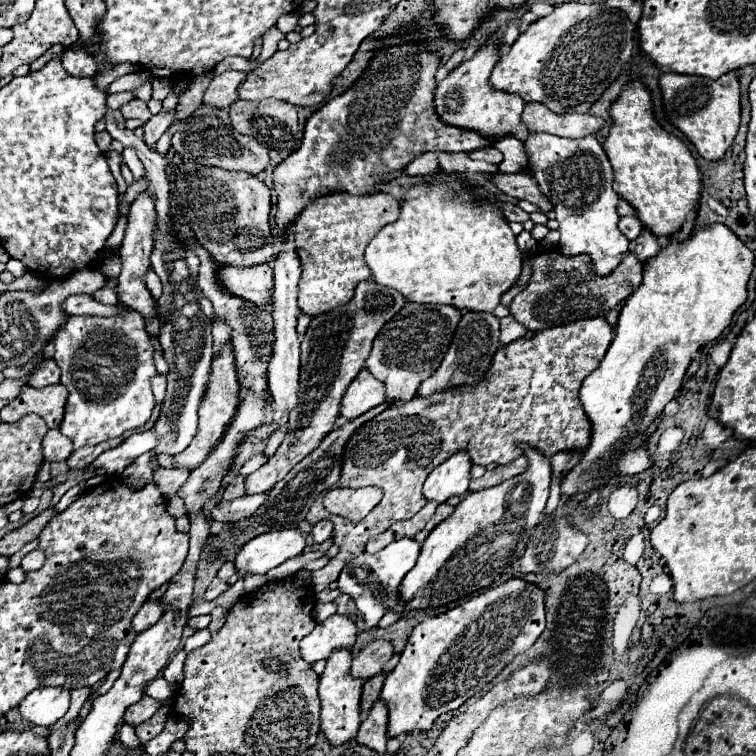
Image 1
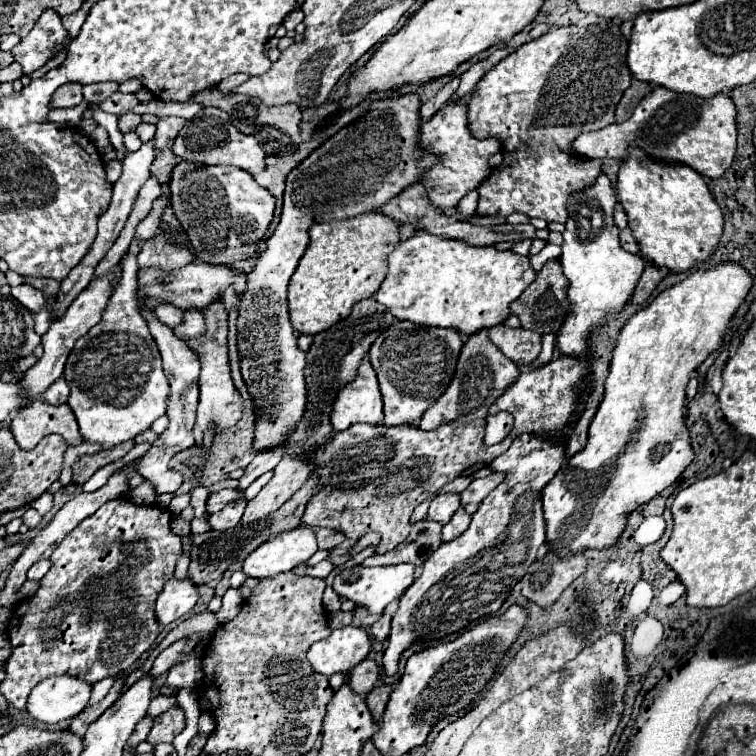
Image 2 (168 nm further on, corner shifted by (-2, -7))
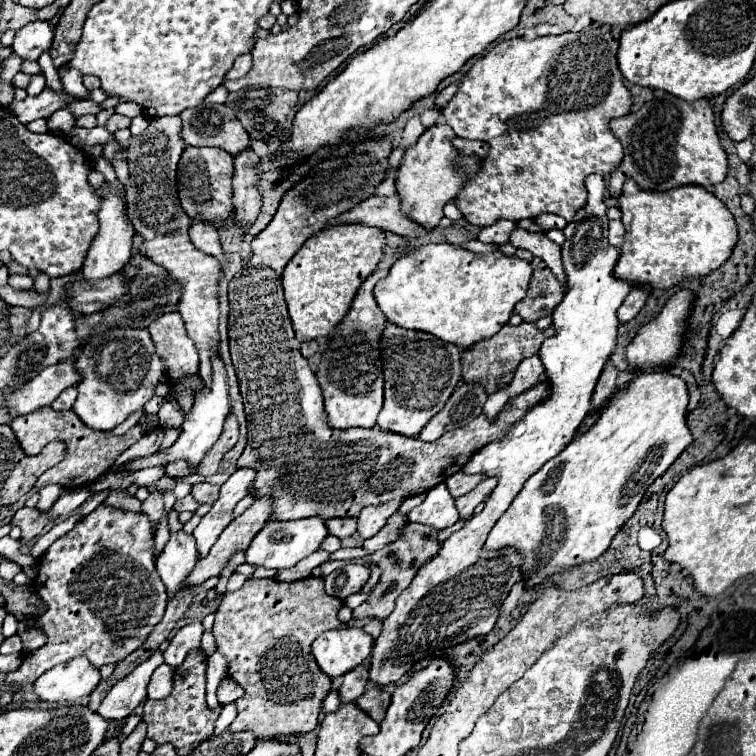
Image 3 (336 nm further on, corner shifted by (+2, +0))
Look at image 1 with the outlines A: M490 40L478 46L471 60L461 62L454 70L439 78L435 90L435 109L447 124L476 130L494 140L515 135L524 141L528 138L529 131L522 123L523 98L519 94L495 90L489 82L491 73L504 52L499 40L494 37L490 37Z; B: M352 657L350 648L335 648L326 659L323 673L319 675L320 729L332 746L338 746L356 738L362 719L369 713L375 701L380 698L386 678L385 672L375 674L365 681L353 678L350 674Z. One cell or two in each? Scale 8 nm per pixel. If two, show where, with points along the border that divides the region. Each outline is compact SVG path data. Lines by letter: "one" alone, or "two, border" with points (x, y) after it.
A: one
B: two, border (364, 681), (359, 699), (359, 709), (363, 717)

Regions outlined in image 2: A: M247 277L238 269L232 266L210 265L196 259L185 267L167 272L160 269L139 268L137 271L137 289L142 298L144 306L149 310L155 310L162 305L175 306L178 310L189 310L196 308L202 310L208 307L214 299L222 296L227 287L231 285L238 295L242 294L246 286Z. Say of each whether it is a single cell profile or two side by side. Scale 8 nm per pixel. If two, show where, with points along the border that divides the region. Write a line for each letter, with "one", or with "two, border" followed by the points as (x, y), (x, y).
A: one

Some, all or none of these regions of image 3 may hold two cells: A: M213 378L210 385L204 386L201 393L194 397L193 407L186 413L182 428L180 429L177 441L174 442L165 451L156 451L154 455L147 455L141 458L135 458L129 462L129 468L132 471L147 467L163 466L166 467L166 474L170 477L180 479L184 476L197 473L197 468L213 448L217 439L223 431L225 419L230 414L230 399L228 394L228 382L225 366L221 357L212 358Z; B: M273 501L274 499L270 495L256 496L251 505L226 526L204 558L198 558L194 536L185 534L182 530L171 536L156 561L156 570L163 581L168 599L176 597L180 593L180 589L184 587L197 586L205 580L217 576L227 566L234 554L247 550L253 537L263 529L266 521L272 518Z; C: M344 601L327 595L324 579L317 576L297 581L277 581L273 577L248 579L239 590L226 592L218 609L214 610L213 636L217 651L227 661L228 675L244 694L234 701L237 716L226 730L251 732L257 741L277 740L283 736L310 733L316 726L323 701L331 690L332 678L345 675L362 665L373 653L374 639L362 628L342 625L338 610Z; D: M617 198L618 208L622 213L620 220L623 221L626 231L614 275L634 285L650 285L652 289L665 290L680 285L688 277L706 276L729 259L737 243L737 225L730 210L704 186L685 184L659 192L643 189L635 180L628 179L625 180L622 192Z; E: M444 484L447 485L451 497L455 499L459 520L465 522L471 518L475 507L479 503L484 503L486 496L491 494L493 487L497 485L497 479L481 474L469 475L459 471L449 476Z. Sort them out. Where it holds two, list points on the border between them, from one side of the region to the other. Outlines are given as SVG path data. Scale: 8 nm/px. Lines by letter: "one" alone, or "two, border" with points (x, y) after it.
A: two, border (166, 466), (171, 461), (181, 459), (188, 465), (190, 474)
B: two, border (198, 558), (184, 580), (183, 587)
C: two, border (342, 627), (326, 629), (311, 643), (312, 656), (318, 666), (331, 679)
D: one
E: two, border (484, 476), (472, 489), (455, 499)

